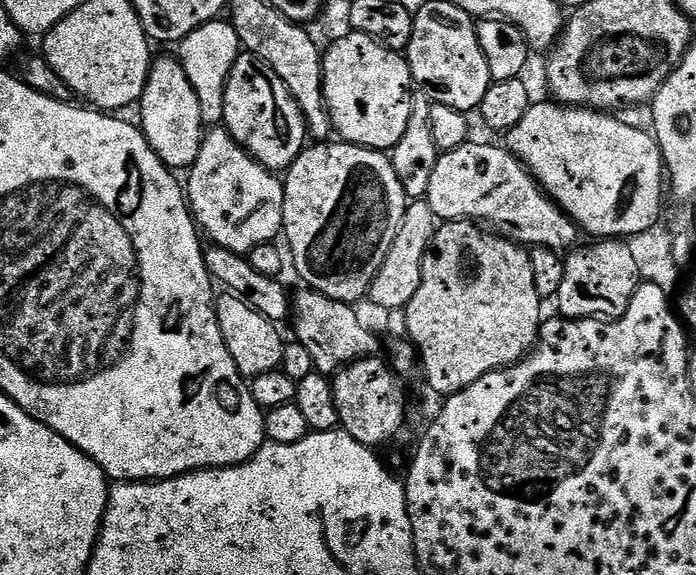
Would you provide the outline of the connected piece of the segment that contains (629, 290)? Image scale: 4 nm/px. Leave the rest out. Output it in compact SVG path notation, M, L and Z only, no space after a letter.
M604 238L592 242L589 248L577 247L567 253L562 274L562 286L554 297L554 304L560 307L559 315L566 320L617 320L624 316L642 281L637 263L631 254L631 246L620 238Z

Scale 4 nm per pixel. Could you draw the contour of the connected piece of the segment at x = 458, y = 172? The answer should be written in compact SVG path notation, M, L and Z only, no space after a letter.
M469 142L458 146L458 150L443 153L434 166L426 199L437 221L479 222L498 230L505 240L513 240L529 249L568 250L577 243L576 223L556 207L524 163L504 146L495 148L492 144Z

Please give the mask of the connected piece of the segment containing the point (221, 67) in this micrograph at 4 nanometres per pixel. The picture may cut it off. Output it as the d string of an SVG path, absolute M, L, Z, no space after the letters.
M217 18L208 24L198 26L198 30L194 30L180 41L178 51L180 51L178 59L182 70L186 70L186 78L190 78L190 86L194 86L194 94L198 94L198 106L202 110L205 125L219 125L224 119L226 86L230 78L230 70L242 54L242 45L234 26L224 18Z

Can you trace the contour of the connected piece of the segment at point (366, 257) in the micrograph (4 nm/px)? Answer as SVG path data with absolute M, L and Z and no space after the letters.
M316 142L311 146L305 147L300 156L287 169L284 181L284 230L283 239L288 239L286 243L287 251L290 253L290 264L296 267L296 272L305 280L307 287L313 292L320 292L324 296L334 298L343 304L353 306L359 305L359 300L369 295L372 290L372 283L378 274L378 270L382 270L382 262L386 262L386 258L390 254L390 246L394 246L394 238L398 238L398 230L402 230L402 222L404 215L409 206L409 199L404 195L402 190L402 182L398 182L398 174L394 174L394 166L392 165L392 157L387 151L377 150L374 148L363 148L357 144L346 144L343 142Z

